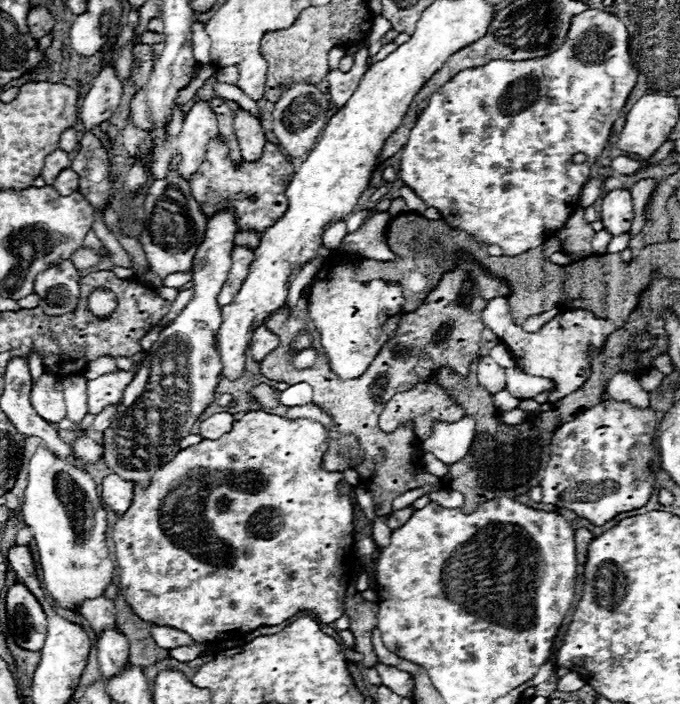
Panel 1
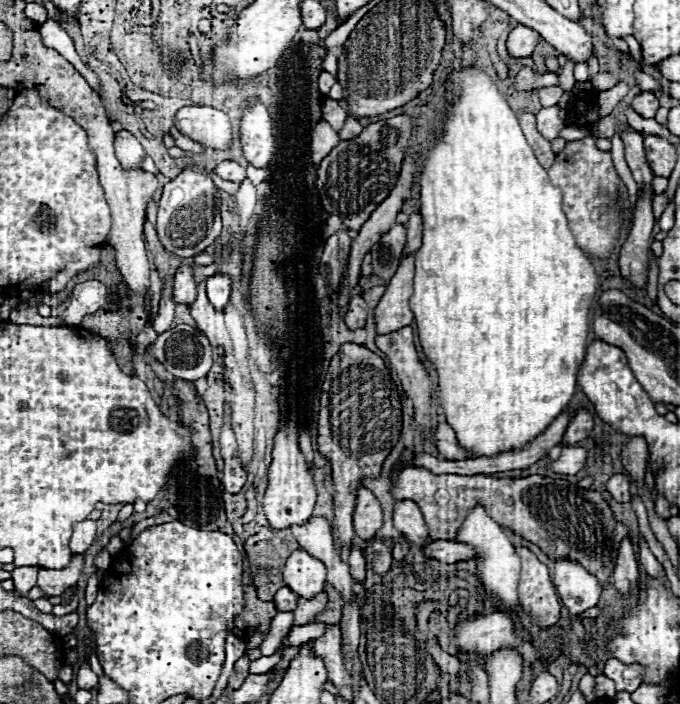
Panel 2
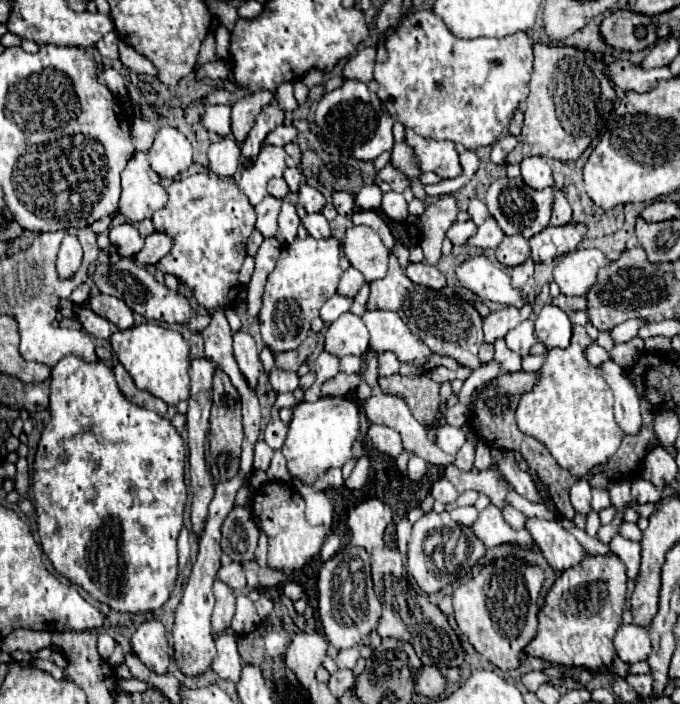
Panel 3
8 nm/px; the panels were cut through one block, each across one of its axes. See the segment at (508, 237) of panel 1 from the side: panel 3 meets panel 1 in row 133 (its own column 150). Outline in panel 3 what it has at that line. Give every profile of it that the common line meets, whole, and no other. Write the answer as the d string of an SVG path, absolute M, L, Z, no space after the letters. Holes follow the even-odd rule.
M66 356L54 368L50 376L50 422L46 424L42 438L38 442L36 460L34 460L34 508L38 514L38 534L40 544L52 566L58 574L66 576L72 584L82 586L92 598L98 602L108 604L112 610L118 612L154 612L162 608L168 596L174 590L178 578L178 554L176 554L176 538L182 528L182 514L186 506L186 484L184 484L184 442L176 428L166 420L160 418L152 410L144 410L124 398L118 390L114 372L104 362L86 362L80 356Z

